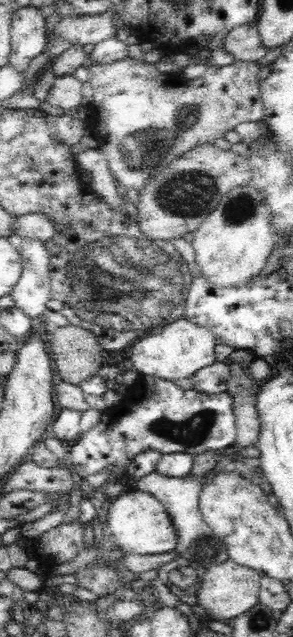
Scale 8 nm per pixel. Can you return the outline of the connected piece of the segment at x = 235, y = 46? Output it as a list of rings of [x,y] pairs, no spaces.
[[[242,25],[228,31],[222,48],[234,54],[237,60],[252,63],[260,61],[268,51],[268,48],[262,46],[262,38],[258,30],[251,25]]]

